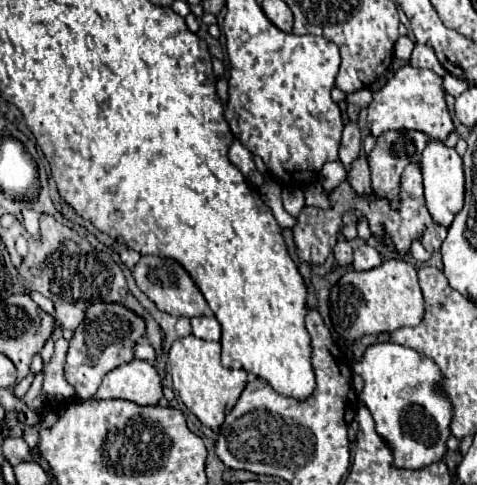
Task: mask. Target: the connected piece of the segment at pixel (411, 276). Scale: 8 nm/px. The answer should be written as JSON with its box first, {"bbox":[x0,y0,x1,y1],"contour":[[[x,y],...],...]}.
{"bbox":[331,259,425,339],"contour":[[[385,259],[379,267],[369,271],[347,271],[339,283],[331,291],[331,321],[335,331],[345,339],[361,339],[363,335],[377,333],[377,331],[395,331],[399,327],[415,327],[423,321],[425,315],[425,303],[423,293],[417,283],[417,271],[413,265],[409,265],[405,259]]]}

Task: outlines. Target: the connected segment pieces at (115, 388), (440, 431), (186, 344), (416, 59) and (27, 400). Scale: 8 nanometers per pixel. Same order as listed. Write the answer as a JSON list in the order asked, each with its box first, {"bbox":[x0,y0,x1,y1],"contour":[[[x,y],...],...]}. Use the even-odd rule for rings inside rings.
[{"bbox":[97,359,163,405],"contour":[[[133,359],[109,371],[97,391],[99,399],[127,399],[137,405],[157,405],[163,397],[161,377],[147,361]]]},{"bbox":[353,341,453,469],"contour":[[[391,341],[375,343],[365,349],[361,361],[353,363],[353,373],[365,379],[361,399],[375,419],[377,433],[391,445],[397,467],[423,469],[445,457],[453,409],[439,389],[441,373],[429,357]]]},{"bbox":[169,335,247,429],"contour":[[[195,335],[177,339],[169,351],[169,373],[173,379],[173,389],[179,393],[187,409],[195,413],[199,421],[211,429],[219,429],[225,415],[233,409],[247,385],[247,373],[243,369],[225,369],[219,361],[219,355],[219,341],[203,341]]]},{"bbox":[409,43,447,77],"contour":[[[415,43],[415,49],[413,49],[411,57],[409,57],[409,65],[431,69],[431,71],[435,71],[435,73],[441,75],[441,77],[447,75],[447,71],[445,71],[443,65],[439,63],[435,51],[431,49],[431,47],[427,47],[427,45],[419,45],[419,43]]]},{"bbox":[23,371,45,407],"contour":[[[45,371],[37,373],[35,379],[33,379],[31,389],[29,389],[27,395],[23,397],[23,403],[25,403],[27,407],[39,407],[39,405],[41,405],[41,387],[43,387],[43,377],[45,377]]]}]

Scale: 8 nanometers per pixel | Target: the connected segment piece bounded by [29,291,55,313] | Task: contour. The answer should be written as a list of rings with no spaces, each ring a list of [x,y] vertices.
[[[31,291],[29,293],[31,295],[31,299],[43,309],[43,311],[47,311],[47,313],[55,313],[55,307],[53,307],[53,301],[49,299],[49,297],[45,297],[45,295],[41,295],[39,291]]]

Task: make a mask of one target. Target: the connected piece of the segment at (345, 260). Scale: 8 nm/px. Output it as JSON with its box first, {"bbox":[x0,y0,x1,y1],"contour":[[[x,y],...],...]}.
{"bbox":[333,239,353,267],"contour":[[[339,239],[339,243],[333,247],[333,265],[335,267],[345,267],[345,265],[351,265],[353,263],[353,249],[351,245],[345,241],[345,239]]]}

